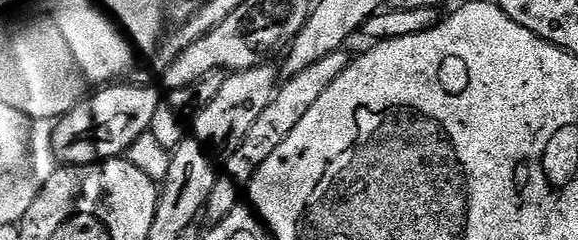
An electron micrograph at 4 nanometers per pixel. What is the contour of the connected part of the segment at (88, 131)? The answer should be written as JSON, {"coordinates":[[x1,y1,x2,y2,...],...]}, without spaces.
{"coordinates":[[119,81,96,90,54,124,53,147,60,164,85,167,88,163,126,156,137,139,150,132,153,117,157,117,161,91,127,82]]}

